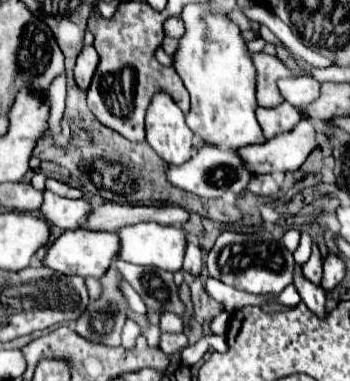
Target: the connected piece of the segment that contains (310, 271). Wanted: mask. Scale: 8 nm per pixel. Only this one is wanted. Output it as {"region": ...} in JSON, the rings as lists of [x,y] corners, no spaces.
{"region":[[[312,244],[312,254],[308,258],[308,262],[302,266],[304,276],[308,276],[308,280],[312,280],[314,284],[322,282],[322,254],[318,250],[318,244]]]}

